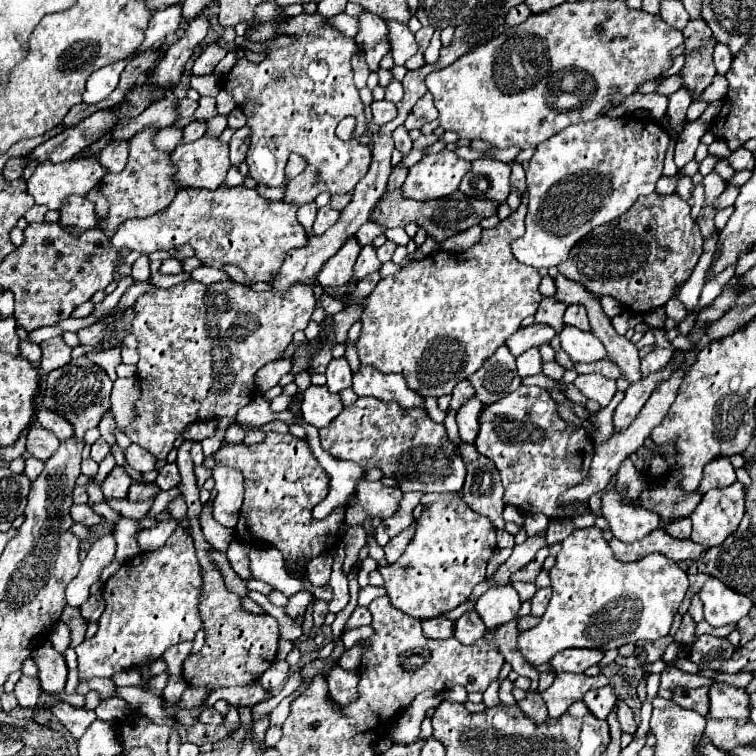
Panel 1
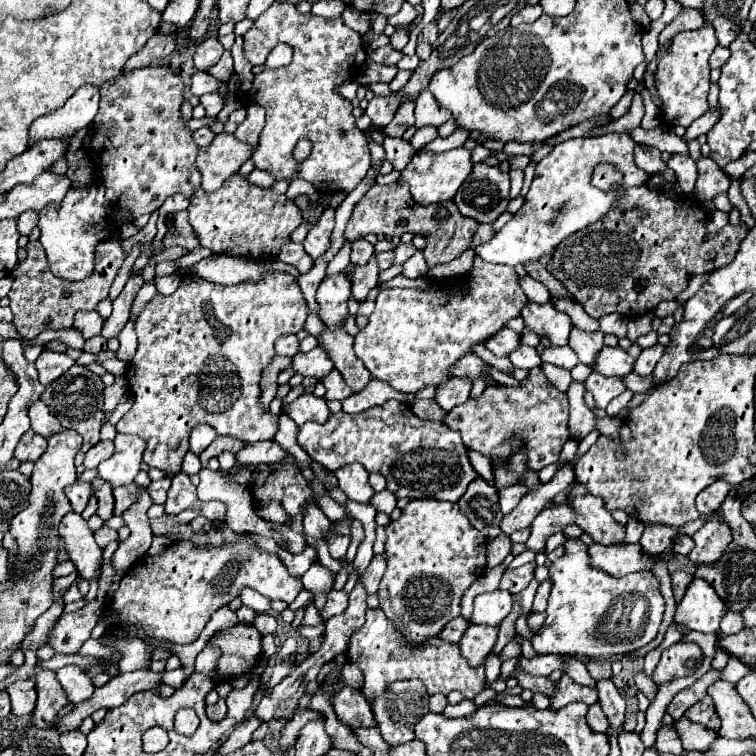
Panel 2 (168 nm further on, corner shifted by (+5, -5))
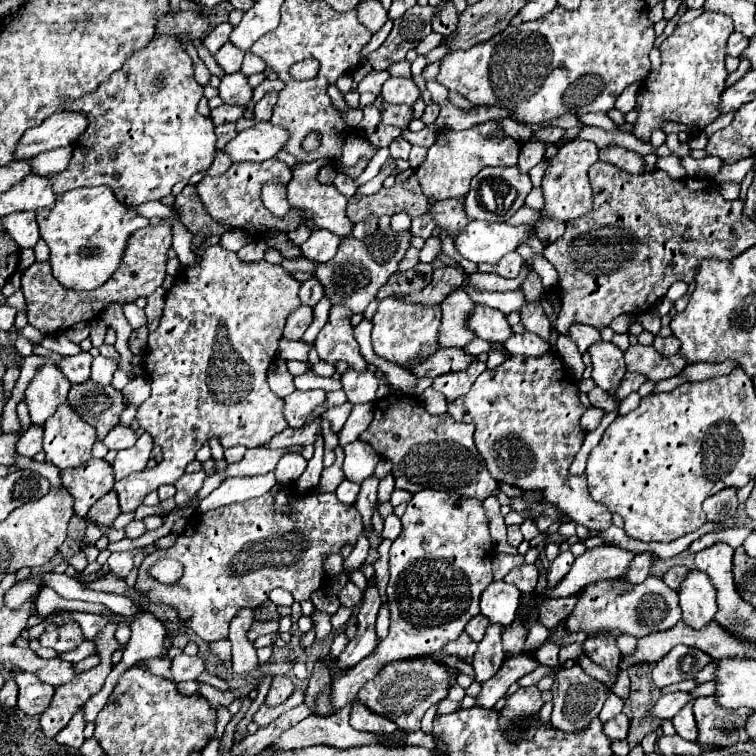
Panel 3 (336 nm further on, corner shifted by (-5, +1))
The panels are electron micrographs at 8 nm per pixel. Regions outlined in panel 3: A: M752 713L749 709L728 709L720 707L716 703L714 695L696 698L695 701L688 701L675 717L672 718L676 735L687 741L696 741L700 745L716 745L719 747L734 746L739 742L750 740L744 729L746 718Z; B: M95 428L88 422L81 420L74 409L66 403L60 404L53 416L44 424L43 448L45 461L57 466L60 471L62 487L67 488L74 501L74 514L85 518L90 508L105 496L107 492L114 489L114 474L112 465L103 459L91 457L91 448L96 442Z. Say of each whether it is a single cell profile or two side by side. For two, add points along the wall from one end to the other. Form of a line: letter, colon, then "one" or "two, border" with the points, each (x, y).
A: two, border (694, 701), (692, 703), (692, 711), (698, 730), (696, 741)
B: two, border (92, 457), (79, 467), (60, 471)

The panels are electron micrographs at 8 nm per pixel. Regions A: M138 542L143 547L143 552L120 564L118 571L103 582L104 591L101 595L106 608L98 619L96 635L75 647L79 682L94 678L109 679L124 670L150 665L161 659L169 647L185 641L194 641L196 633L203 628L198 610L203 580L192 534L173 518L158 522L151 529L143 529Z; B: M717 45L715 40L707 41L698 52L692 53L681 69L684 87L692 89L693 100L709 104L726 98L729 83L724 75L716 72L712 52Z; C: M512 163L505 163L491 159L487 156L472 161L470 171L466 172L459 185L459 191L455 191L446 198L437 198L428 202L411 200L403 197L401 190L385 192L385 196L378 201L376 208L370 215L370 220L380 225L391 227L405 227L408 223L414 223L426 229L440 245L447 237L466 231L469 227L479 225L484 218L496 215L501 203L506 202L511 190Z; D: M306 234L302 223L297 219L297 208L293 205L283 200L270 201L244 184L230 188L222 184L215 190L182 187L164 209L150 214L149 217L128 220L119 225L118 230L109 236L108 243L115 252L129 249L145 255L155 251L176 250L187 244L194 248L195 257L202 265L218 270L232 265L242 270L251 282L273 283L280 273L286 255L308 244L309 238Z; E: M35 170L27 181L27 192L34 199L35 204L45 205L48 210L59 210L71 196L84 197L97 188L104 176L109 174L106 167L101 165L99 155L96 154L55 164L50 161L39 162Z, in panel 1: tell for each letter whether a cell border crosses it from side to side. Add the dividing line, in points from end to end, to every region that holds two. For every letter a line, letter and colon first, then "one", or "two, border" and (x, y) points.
A: two, border (179, 524), (163, 545), (143, 552)
B: two, border (717, 73), (707, 86), (697, 99)
C: two, border (459, 190), (469, 196), (488, 197), (501, 202)
D: one
E: one

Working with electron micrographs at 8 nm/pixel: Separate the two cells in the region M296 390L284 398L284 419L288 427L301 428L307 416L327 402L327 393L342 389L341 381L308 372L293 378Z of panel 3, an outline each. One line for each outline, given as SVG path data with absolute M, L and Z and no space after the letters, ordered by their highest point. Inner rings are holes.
M309 368L308 372L302 374L301 376L295 376L293 378L294 386L296 389L303 390L306 392L307 390L325 390L327 393L334 392L342 389L341 381L332 380L331 377L322 377L316 375L316 373L312 372Z
M296 389L292 394L284 398L284 419L287 420L288 427L301 428L304 426L307 416L323 406L327 402L327 392L325 390L303 390Z

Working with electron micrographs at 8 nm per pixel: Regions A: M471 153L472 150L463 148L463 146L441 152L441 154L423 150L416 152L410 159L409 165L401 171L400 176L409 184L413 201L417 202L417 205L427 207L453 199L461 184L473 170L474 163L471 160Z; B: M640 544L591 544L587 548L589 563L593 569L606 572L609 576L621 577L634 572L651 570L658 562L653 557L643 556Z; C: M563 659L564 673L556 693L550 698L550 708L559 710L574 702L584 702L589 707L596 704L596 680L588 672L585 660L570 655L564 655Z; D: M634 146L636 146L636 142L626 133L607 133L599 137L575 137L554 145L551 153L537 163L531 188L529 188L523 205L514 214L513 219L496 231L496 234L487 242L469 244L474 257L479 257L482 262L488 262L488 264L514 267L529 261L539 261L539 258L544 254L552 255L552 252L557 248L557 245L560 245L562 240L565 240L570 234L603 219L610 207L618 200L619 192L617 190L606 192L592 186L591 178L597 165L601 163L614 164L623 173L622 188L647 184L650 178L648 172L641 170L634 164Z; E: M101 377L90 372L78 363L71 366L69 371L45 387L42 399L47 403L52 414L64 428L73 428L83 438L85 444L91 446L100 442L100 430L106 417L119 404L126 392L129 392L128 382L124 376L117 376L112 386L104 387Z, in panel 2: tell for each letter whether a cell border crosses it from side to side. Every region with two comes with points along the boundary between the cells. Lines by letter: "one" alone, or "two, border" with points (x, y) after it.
A: one
B: one
C: two, border (564, 673), (579, 684), (595, 687)
D: one
E: two, border (104, 387), (103, 410), (106, 416)

